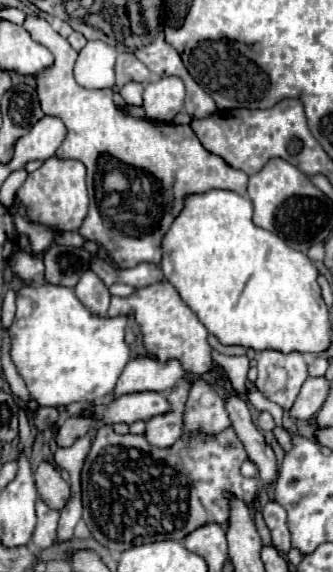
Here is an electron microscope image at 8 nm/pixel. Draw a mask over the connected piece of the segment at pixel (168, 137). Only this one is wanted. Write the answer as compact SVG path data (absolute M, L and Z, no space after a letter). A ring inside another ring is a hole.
M27 16L23 28L33 36L33 40L41 42L55 56L55 64L37 78L37 96L41 102L41 110L47 116L57 116L67 126L67 138L57 150L59 160L79 160L87 168L87 188L89 188L89 212L79 228L79 234L87 242L97 242L109 254L109 258L117 264L117 268L133 268L137 264L161 264L163 256L163 236L181 214L183 200L193 194L205 194L213 188L231 190L239 196L247 196L247 180L249 176L241 170L233 170L215 154L209 154L199 138L193 134L189 126L165 124L165 122L149 122L127 116L113 104L113 90L87 90L75 84L73 78L73 62L77 52L71 48L67 38L61 38L43 18Z

